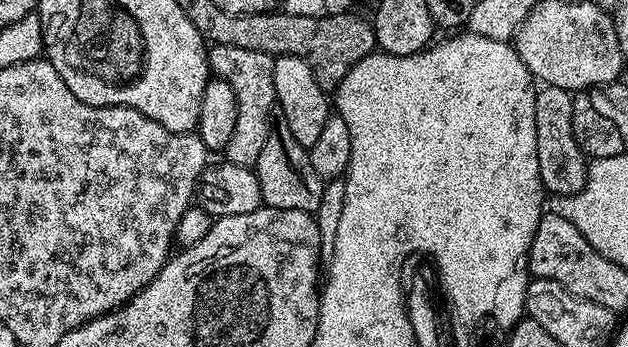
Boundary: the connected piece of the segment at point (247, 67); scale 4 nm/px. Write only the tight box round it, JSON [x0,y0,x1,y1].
[208,45,277,169]

